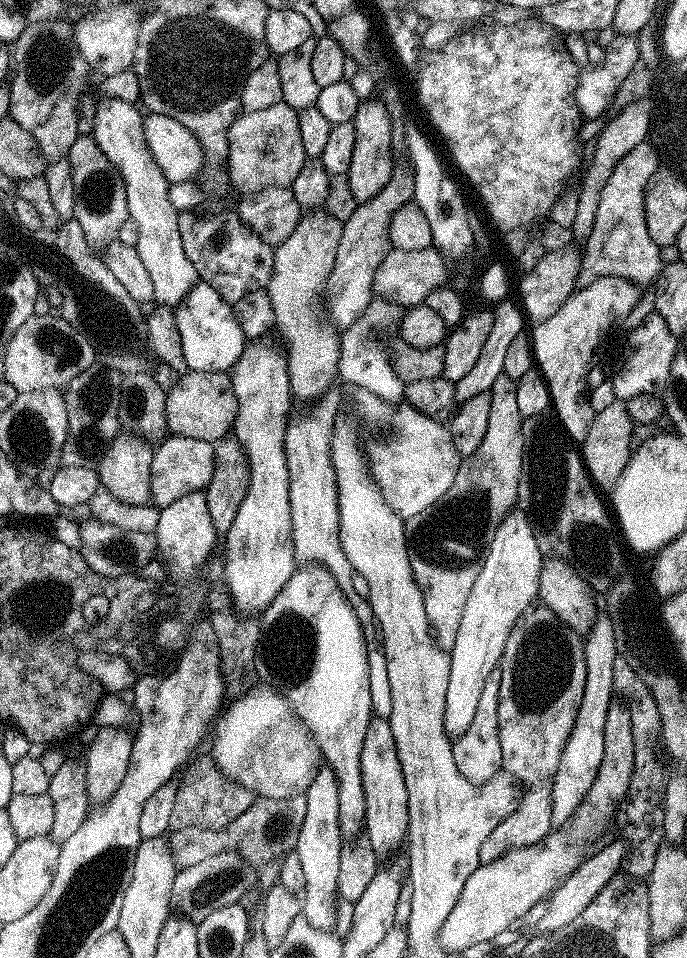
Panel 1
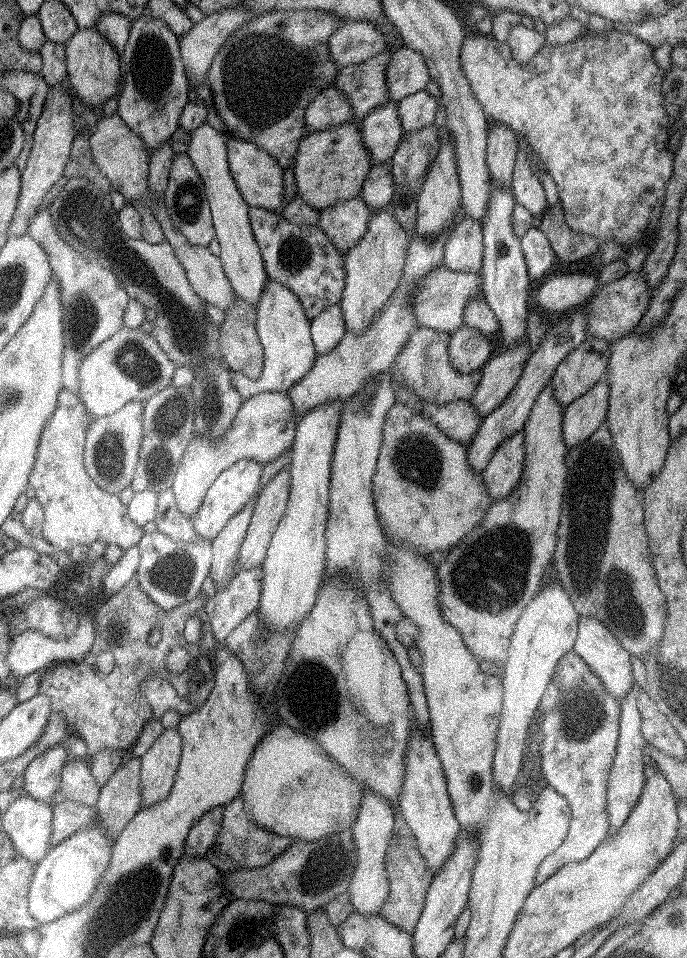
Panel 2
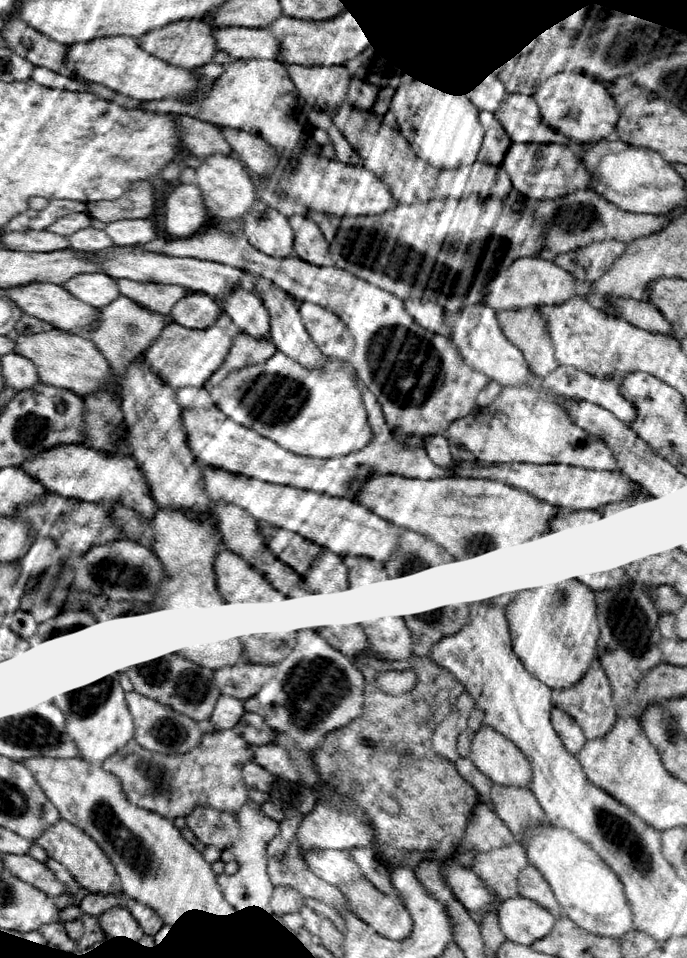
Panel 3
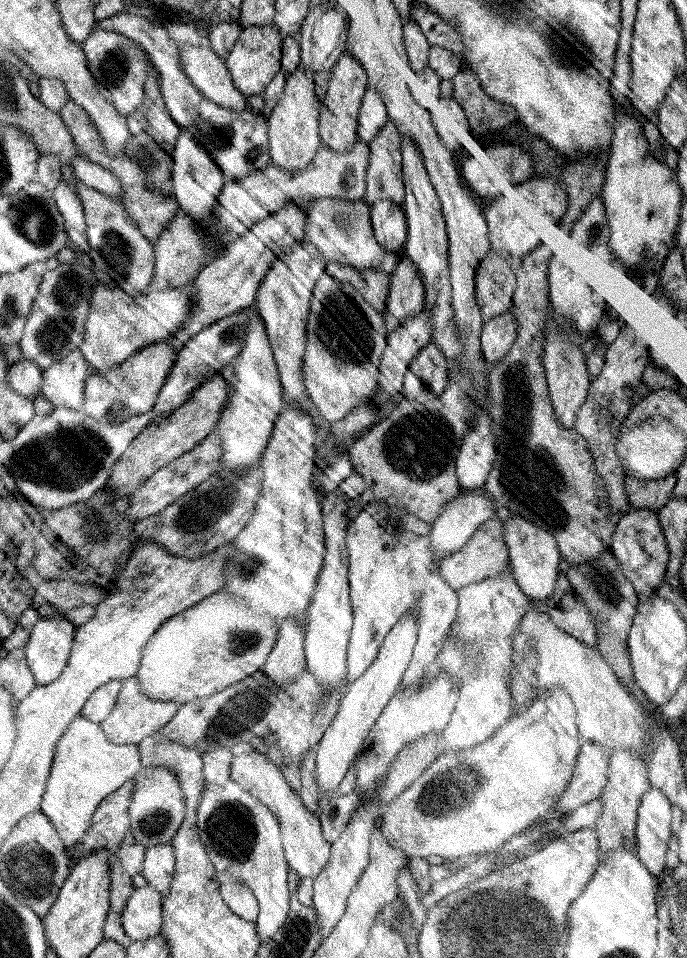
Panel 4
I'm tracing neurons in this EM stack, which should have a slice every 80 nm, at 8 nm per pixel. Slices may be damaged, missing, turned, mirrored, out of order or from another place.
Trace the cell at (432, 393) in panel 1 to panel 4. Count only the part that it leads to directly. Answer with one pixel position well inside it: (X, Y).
(375, 288)

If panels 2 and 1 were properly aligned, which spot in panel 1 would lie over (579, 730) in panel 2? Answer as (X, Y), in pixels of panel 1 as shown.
(538, 695)

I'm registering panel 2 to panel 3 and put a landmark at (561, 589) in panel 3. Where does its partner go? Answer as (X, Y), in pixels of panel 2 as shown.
(340, 781)

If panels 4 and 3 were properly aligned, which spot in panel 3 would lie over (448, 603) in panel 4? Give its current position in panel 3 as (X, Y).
(570, 372)

